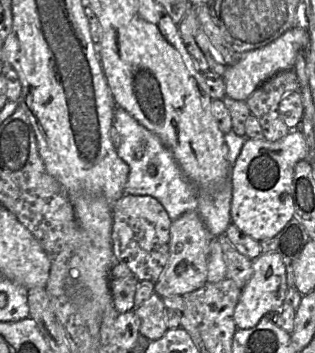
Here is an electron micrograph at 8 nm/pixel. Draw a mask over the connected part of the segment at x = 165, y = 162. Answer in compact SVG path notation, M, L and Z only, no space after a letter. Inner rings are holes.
M116 107L113 121L114 145L117 149L118 156L124 160L130 167L128 177L123 187L123 193L137 196L151 196L158 200L166 210L169 218L173 221L186 212L197 212L207 229L214 237L223 235L231 223L231 200L232 185L229 177L214 187L201 187L190 180L183 174L173 154L161 142L161 140L152 132L140 125L126 110ZM149 165L156 165L157 172L150 175L147 171Z

